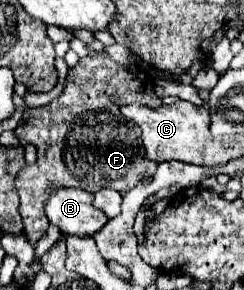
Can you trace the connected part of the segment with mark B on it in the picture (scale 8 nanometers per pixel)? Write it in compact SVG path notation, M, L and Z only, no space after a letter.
M59 186L51 190L45 204L47 220L63 234L93 236L107 224L107 216L93 208L93 194L83 188Z

